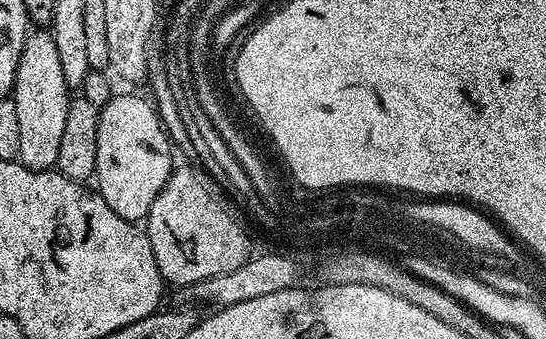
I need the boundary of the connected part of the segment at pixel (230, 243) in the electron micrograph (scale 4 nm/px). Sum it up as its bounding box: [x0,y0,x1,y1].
[145,166,253,289]

